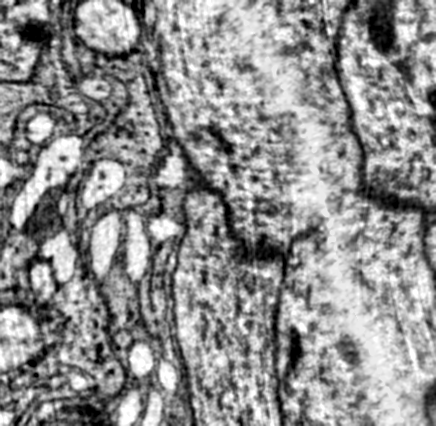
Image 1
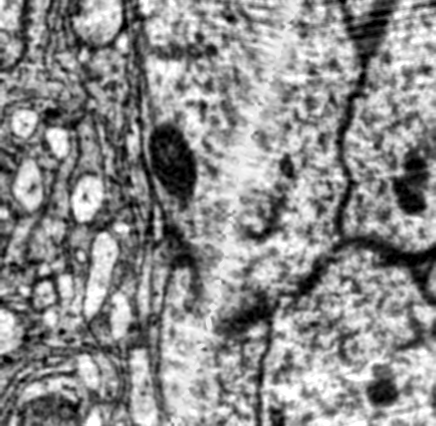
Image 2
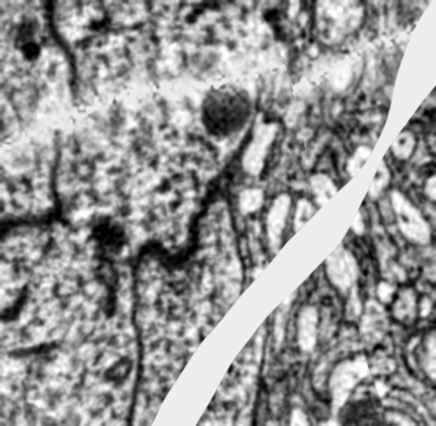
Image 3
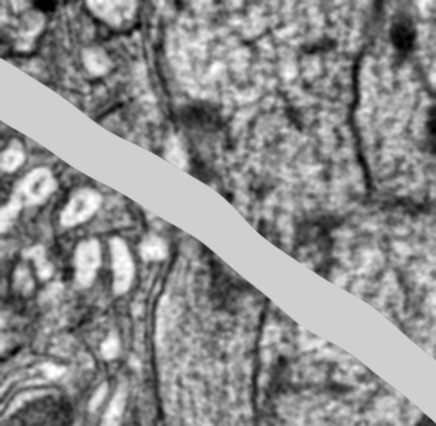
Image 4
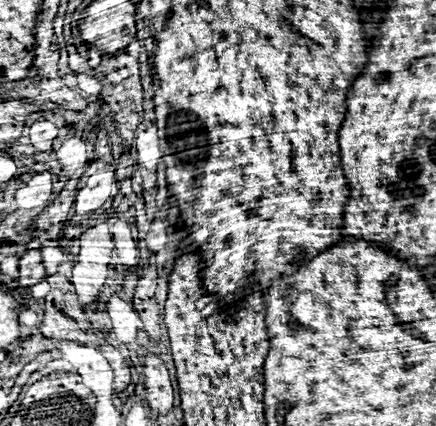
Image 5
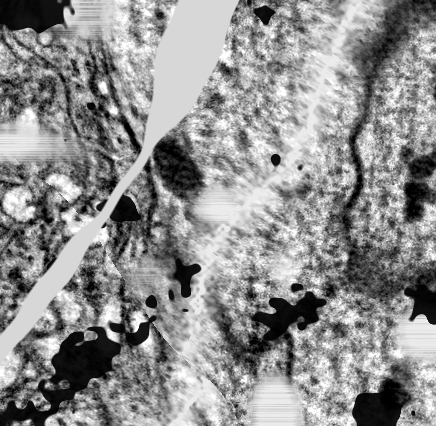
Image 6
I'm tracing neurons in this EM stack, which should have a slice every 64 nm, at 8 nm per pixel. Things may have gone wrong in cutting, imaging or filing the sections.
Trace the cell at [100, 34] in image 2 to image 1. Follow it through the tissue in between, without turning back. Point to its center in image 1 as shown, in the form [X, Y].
[109, 28]

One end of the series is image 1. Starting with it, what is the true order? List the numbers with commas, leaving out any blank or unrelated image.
1, 4, 3, 5, 2, 6

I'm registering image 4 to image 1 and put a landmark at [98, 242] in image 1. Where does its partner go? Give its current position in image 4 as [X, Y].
[81, 256]

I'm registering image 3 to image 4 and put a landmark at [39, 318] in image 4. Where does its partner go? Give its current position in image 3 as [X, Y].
[387, 339]

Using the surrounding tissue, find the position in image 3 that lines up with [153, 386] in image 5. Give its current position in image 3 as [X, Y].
[285, 399]

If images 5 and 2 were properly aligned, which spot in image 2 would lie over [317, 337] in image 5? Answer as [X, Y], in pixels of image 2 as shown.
[315, 330]

